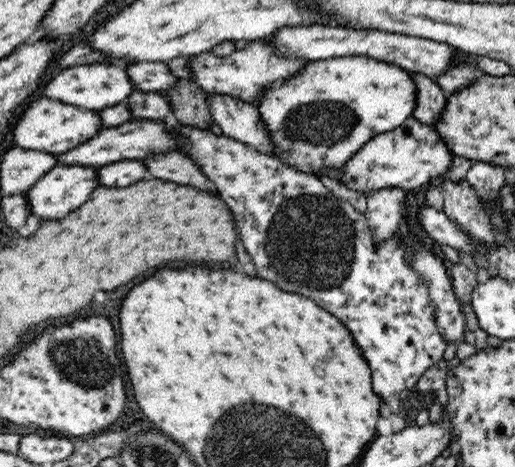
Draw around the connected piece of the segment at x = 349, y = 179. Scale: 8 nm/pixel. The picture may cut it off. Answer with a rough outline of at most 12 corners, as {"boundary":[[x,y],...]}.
{"boundary":[[412,116],[376,135],[342,167],[367,195],[424,186],[454,157]]}

